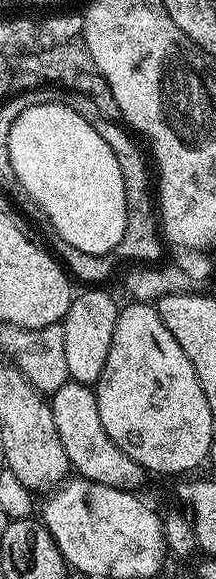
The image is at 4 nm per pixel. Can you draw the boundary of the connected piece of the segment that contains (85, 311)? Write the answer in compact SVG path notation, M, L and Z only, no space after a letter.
M86 288L83 294L73 295L65 318L61 321L64 328L64 357L68 363L70 378L75 382L97 383L104 372L104 360L108 360L108 348L112 348L112 332L116 332L116 320L120 309L114 303L106 288Z

